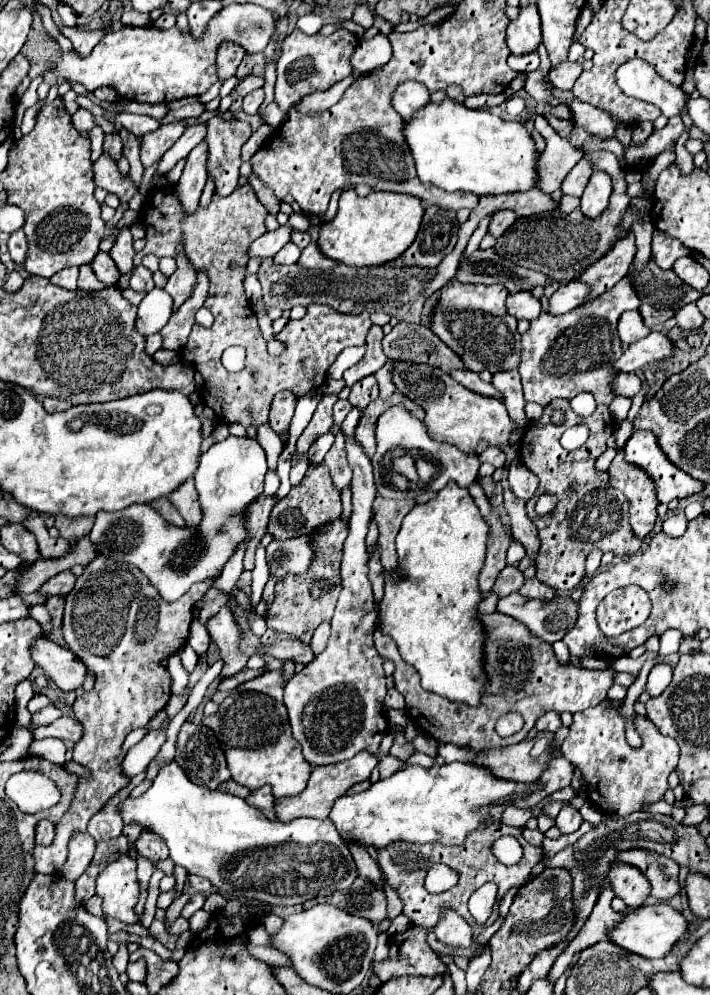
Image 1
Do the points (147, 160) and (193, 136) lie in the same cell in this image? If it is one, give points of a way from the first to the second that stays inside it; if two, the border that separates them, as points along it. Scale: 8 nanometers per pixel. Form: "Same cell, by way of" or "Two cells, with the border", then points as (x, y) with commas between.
Two cells, with the border (157, 164), (187, 128)

